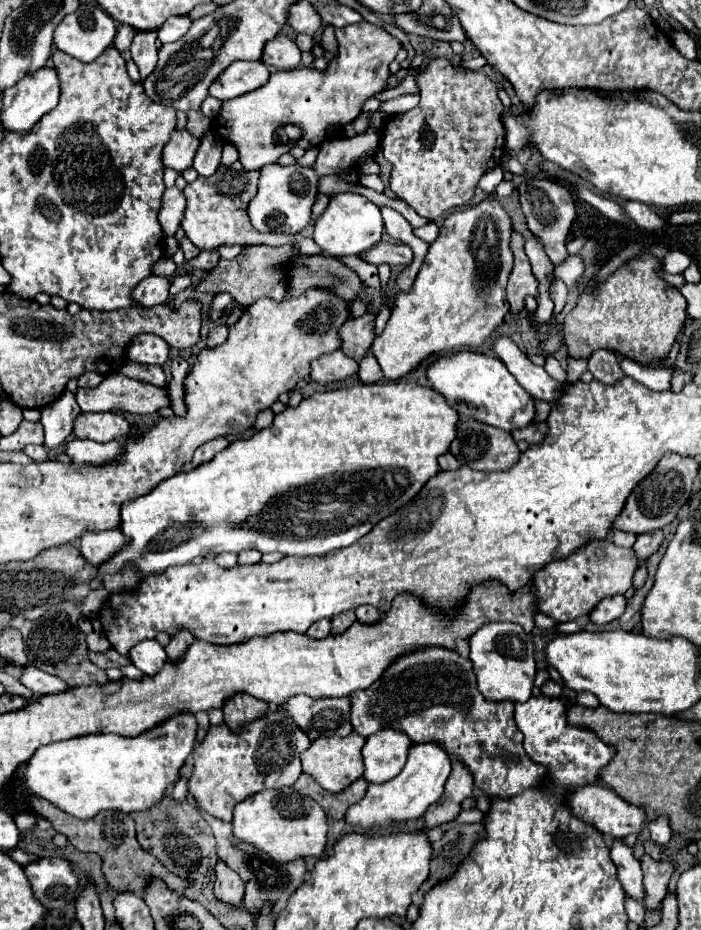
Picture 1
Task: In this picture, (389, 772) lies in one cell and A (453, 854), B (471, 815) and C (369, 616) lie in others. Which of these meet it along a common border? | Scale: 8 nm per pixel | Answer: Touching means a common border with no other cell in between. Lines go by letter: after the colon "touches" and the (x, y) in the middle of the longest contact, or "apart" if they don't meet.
A: apart
B: apart
C: apart

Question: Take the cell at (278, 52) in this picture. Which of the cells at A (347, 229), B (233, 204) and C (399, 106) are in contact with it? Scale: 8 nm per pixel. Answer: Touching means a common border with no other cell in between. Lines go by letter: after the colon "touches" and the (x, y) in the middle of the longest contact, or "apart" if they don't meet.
A: apart
B: apart
C: apart

